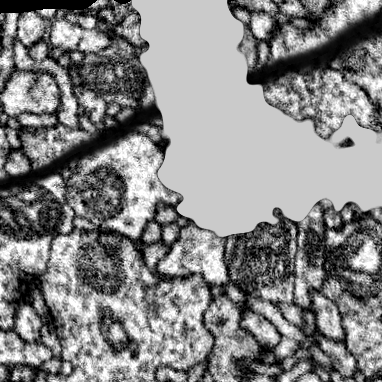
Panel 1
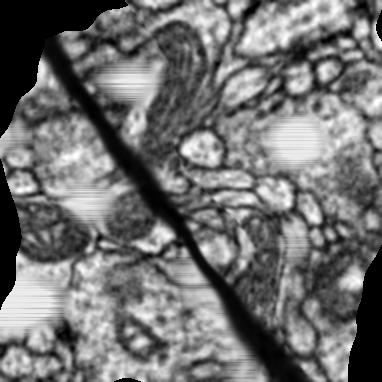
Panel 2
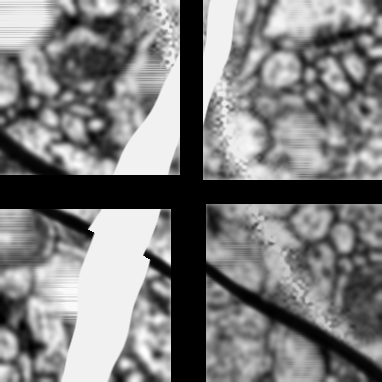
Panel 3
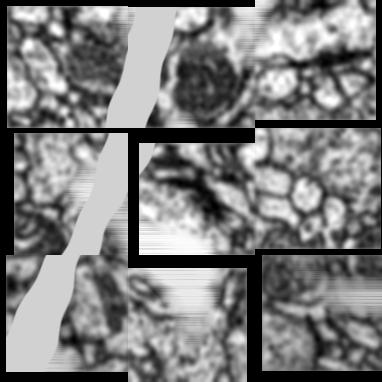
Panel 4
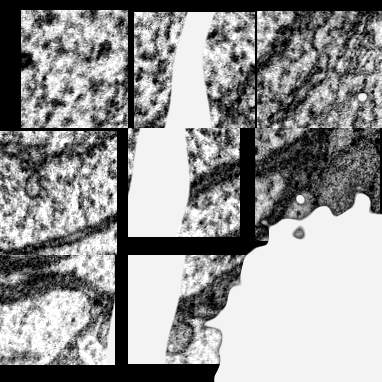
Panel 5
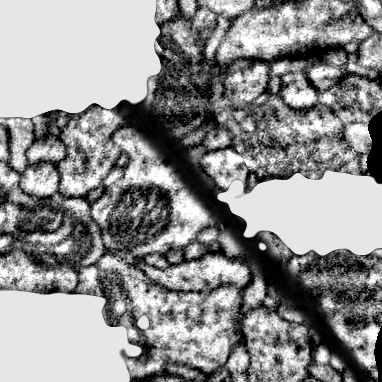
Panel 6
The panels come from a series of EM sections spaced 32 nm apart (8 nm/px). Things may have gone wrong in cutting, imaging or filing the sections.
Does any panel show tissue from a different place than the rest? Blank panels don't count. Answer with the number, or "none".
5

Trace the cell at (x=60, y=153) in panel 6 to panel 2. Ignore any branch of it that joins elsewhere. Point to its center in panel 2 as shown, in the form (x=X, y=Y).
(x=20, y=157)

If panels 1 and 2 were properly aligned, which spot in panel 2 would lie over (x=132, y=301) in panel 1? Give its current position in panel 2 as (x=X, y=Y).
(x=158, y=309)

